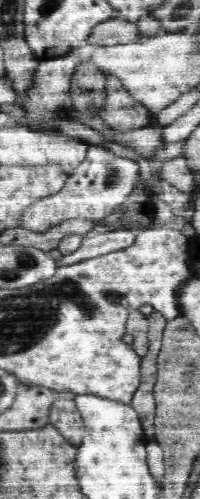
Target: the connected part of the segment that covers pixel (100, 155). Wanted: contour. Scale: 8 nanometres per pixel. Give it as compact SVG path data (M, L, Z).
M90 144L86 158L69 174L64 188L28 206L24 216L18 220L22 222L18 227L41 233L64 220L78 216L99 221L115 212L141 181L144 180L140 177L140 167L135 161L116 155L107 148Z

